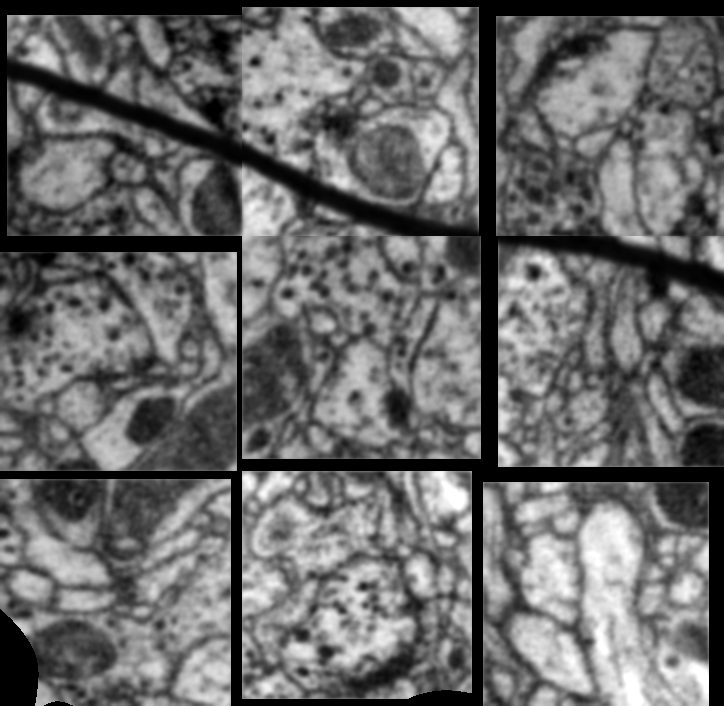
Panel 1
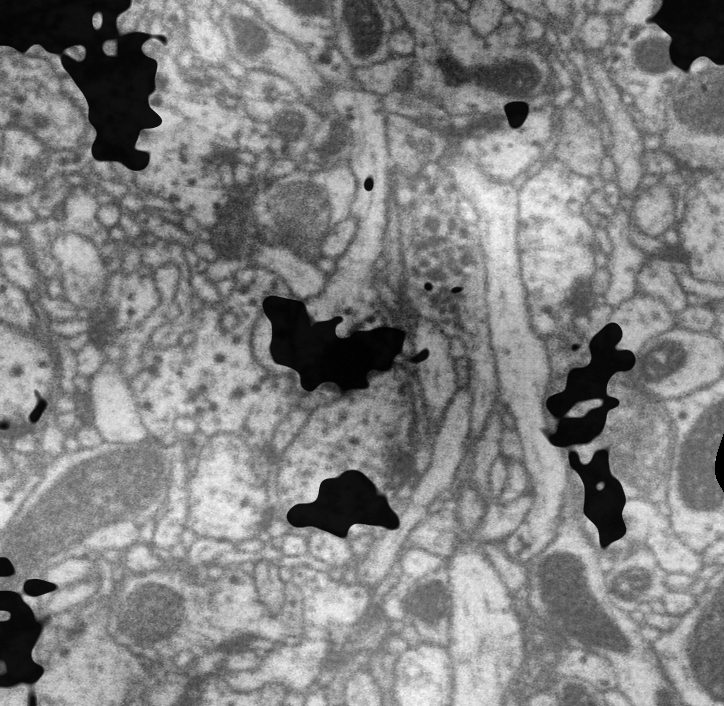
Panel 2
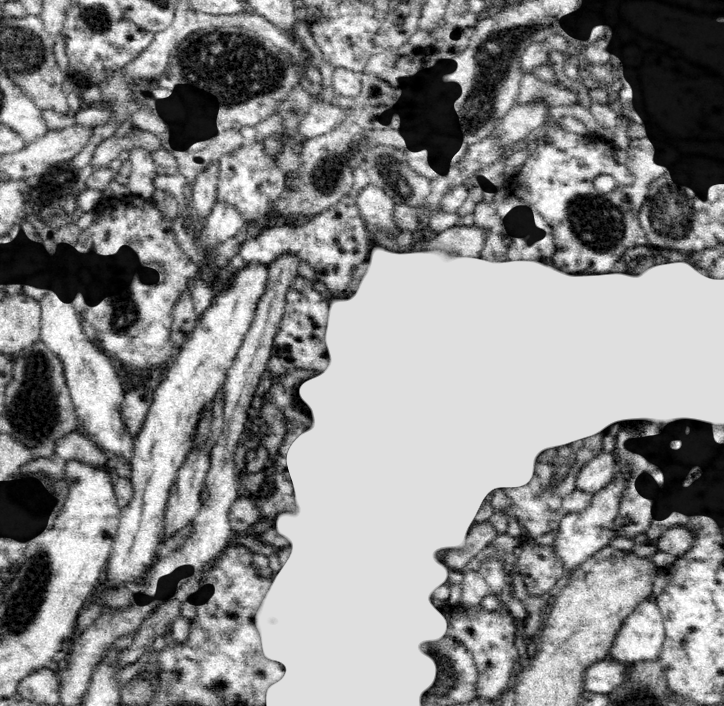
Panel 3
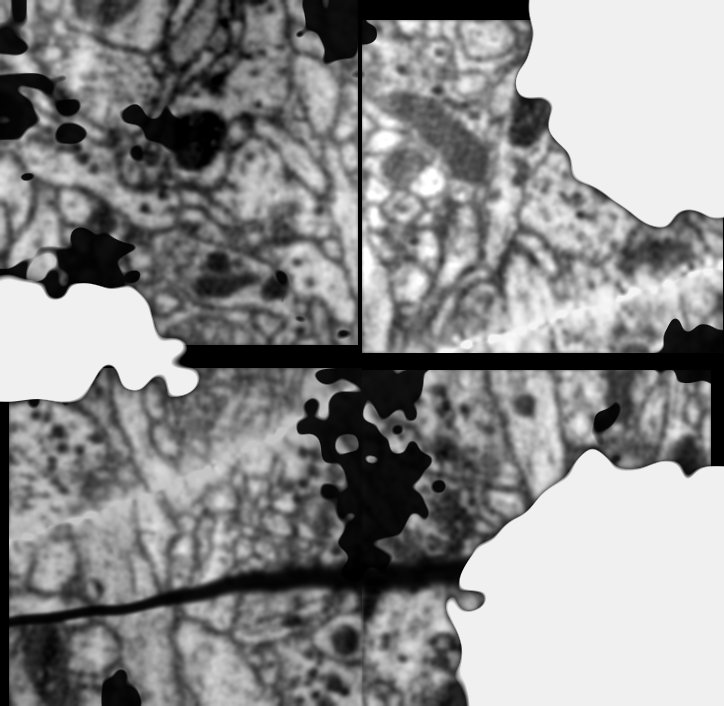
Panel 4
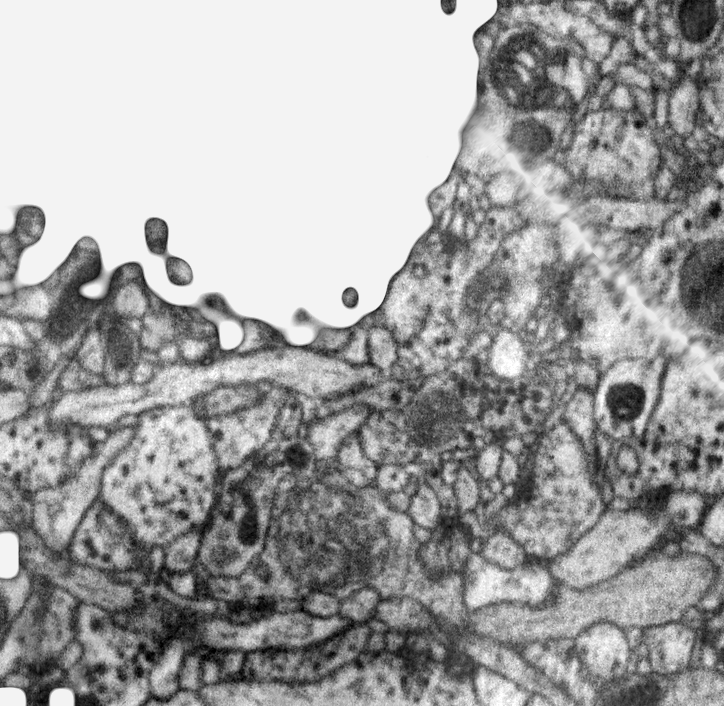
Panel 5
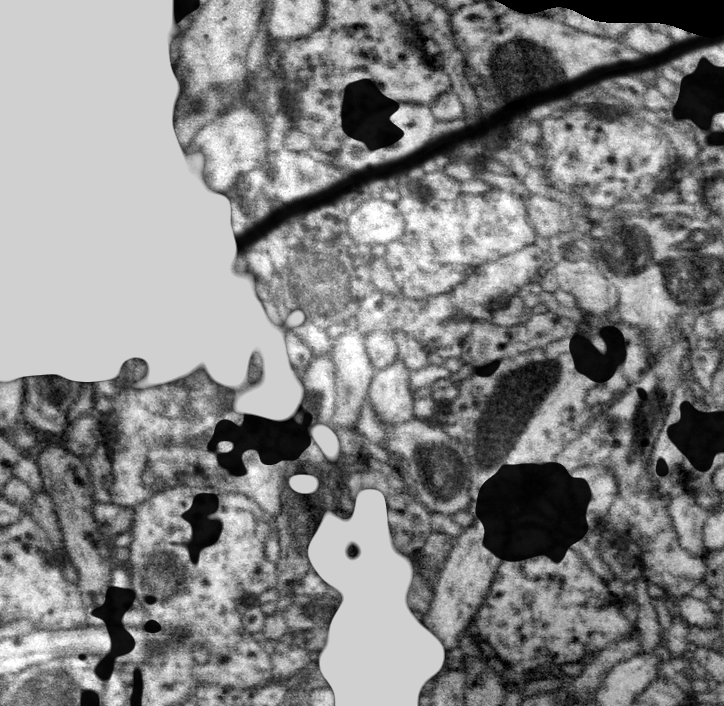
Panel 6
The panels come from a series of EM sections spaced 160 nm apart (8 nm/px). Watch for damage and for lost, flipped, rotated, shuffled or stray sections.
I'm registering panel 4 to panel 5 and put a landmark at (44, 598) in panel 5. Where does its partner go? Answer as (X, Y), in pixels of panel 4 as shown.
(126, 76)

